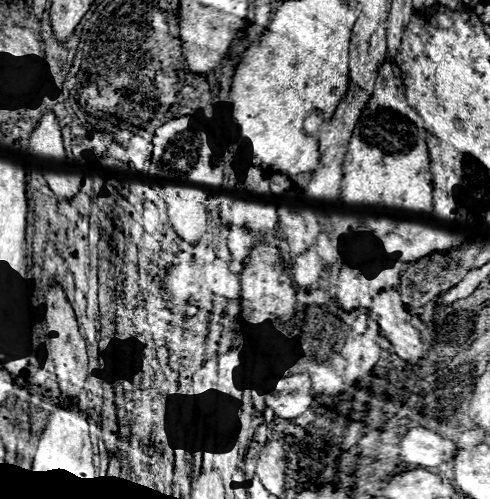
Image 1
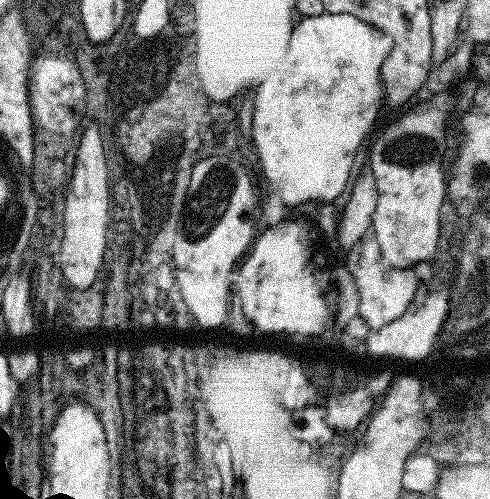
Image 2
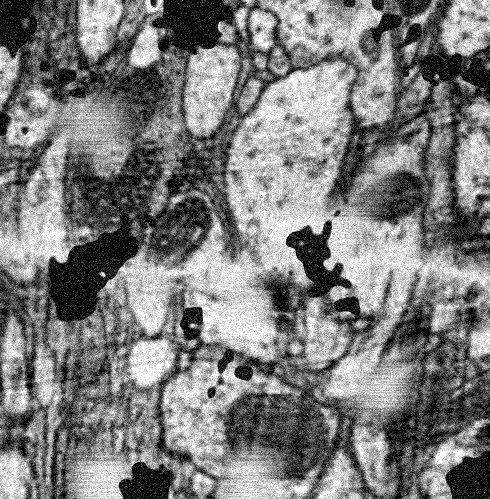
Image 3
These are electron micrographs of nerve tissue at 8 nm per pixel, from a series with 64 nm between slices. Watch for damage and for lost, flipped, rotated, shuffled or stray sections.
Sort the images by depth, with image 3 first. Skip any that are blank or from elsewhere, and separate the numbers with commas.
3, 2, 1

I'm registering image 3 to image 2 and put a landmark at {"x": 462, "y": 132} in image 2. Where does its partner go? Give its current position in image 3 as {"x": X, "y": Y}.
{"x": 443, "y": 171}

